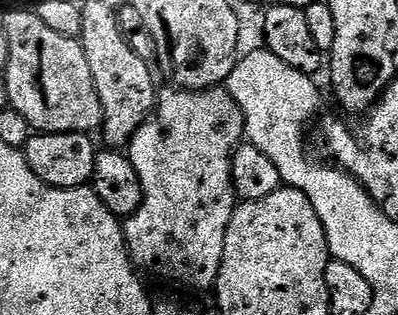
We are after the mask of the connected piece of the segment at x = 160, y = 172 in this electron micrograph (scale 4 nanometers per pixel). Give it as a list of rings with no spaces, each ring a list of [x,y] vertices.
[[[224,88],[212,90],[162,90],[159,93],[156,109],[147,118],[145,124],[134,133],[133,138],[128,143],[128,157],[130,163],[136,168],[136,176],[140,176],[140,184],[144,188],[144,200],[140,208],[131,218],[125,219],[124,229],[126,231],[126,248],[130,251],[130,261],[134,263],[139,271],[147,270],[150,274],[155,274],[158,278],[163,278],[166,282],[175,282],[178,286],[183,286],[186,290],[207,290],[213,291],[214,282],[220,272],[220,260],[224,260],[224,236],[228,236],[228,224],[234,215],[236,205],[236,195],[234,193],[234,181],[232,180],[232,160],[234,152],[243,145],[246,125],[244,116],[232,100],[230,93]]]

